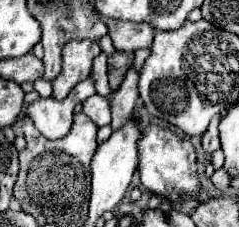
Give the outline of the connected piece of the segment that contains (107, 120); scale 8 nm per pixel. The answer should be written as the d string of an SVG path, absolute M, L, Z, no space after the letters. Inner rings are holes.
M95 94L91 98L87 98L83 102L83 112L97 124L97 126L105 126L111 124L111 112L109 112L109 102L107 98Z

